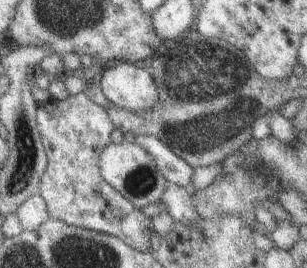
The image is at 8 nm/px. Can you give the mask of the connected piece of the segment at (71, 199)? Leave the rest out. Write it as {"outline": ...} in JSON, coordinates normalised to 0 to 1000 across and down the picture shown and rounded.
{"outline":[[[274,340],[225,354],[208,373],[166,366],[156,381],[121,392],[117,433],[134,500],[134,522],[153,571],[156,612],[130,657],[127,724],[150,754],[156,799],[173,817],[205,821],[228,843],[336,866],[394,888],[423,925],[476,940],[489,925],[495,821],[459,780],[443,776],[381,709],[358,698],[332,664],[319,608],[332,563],[362,534],[358,507],[378,485],[365,440],[345,407],[300,381]]]}

